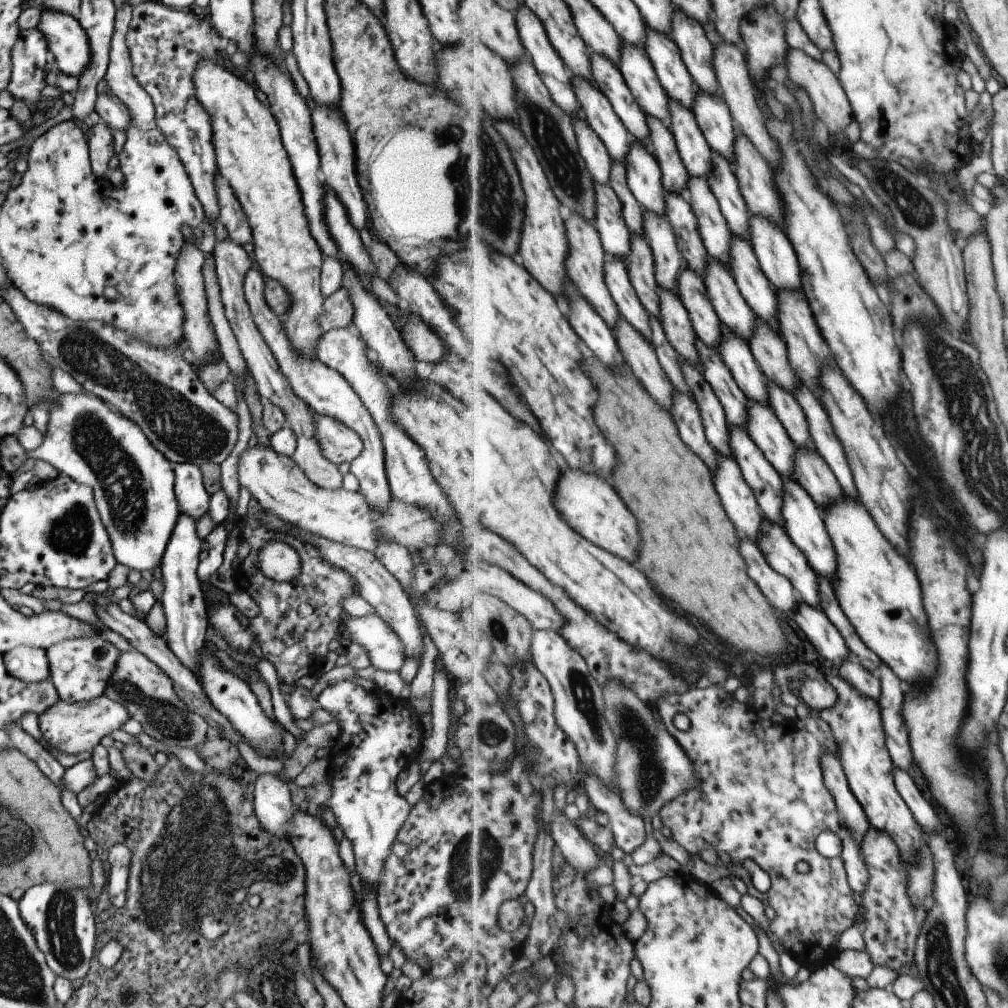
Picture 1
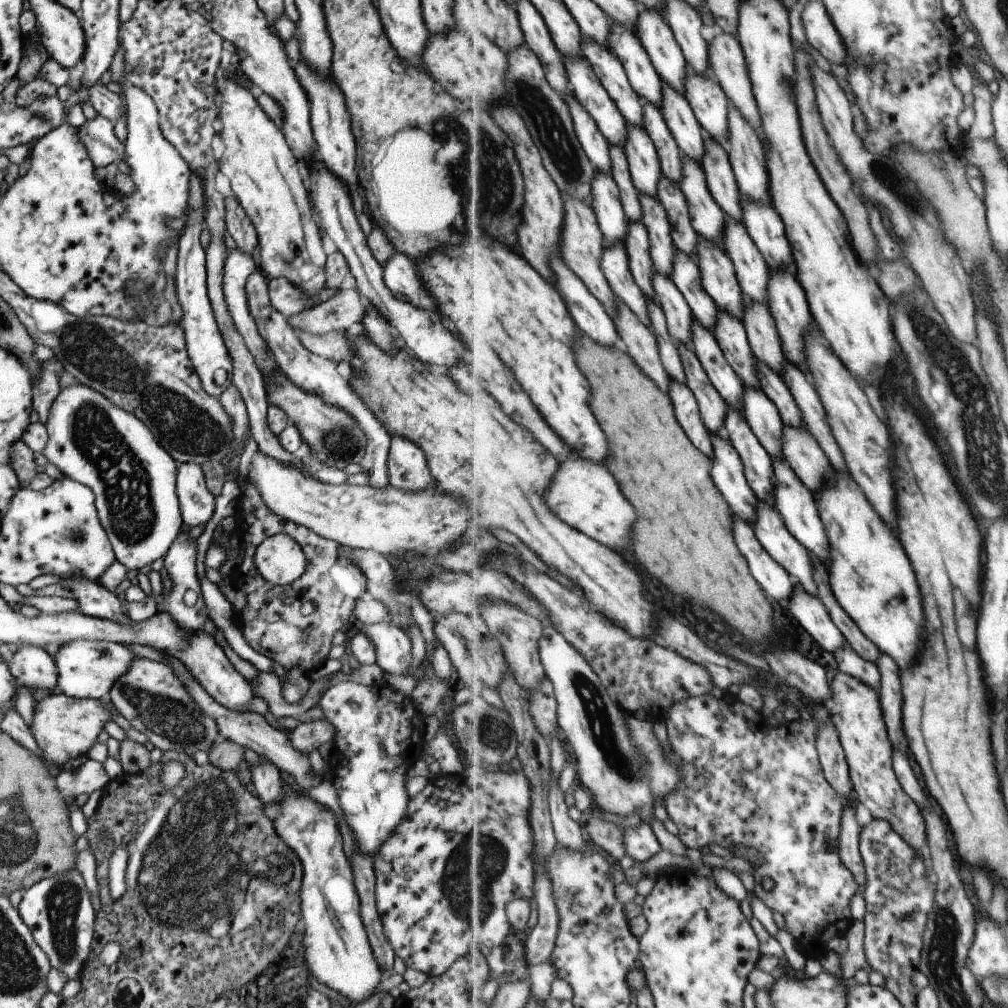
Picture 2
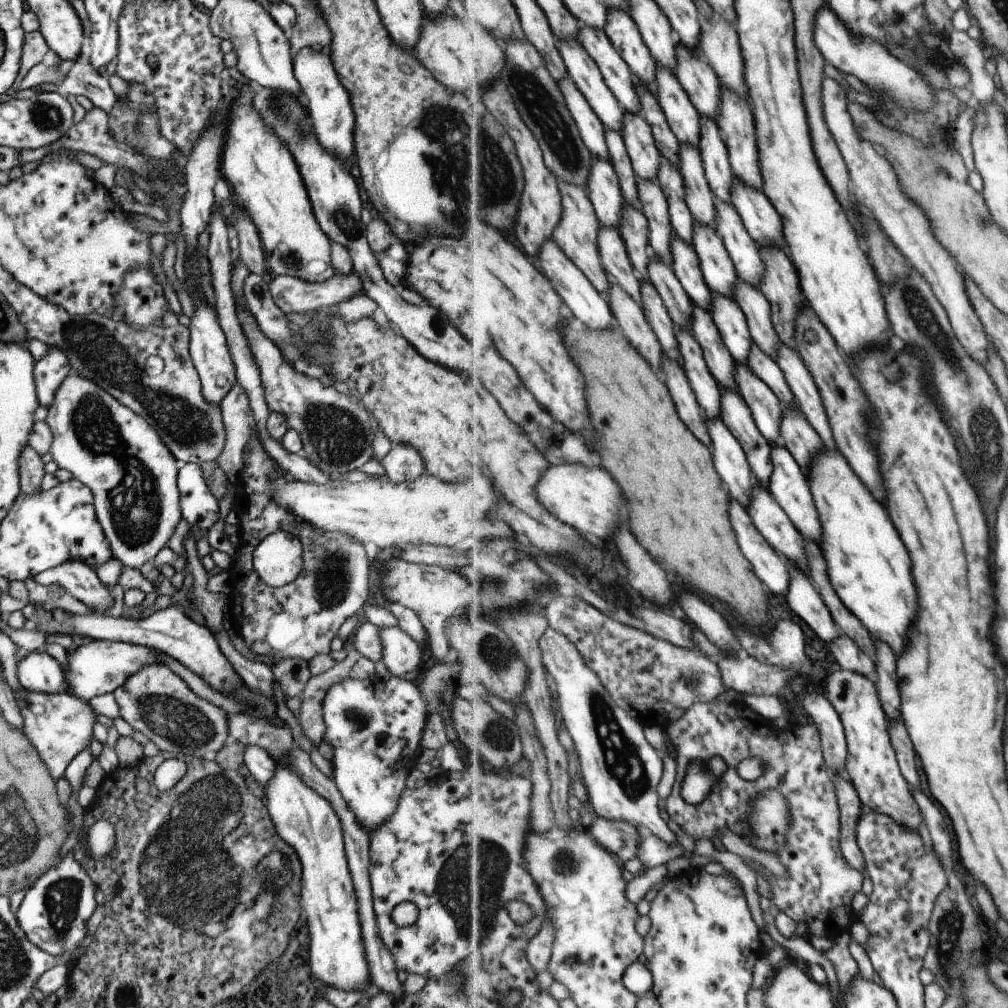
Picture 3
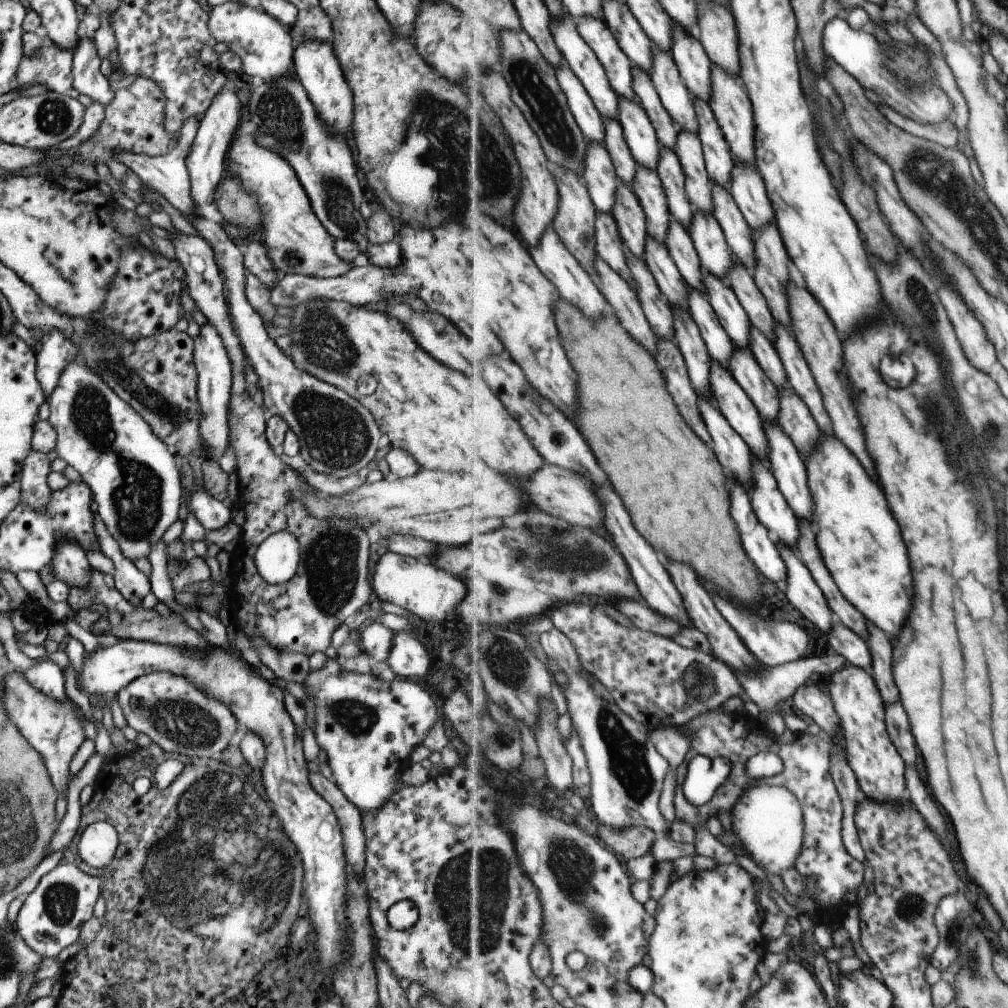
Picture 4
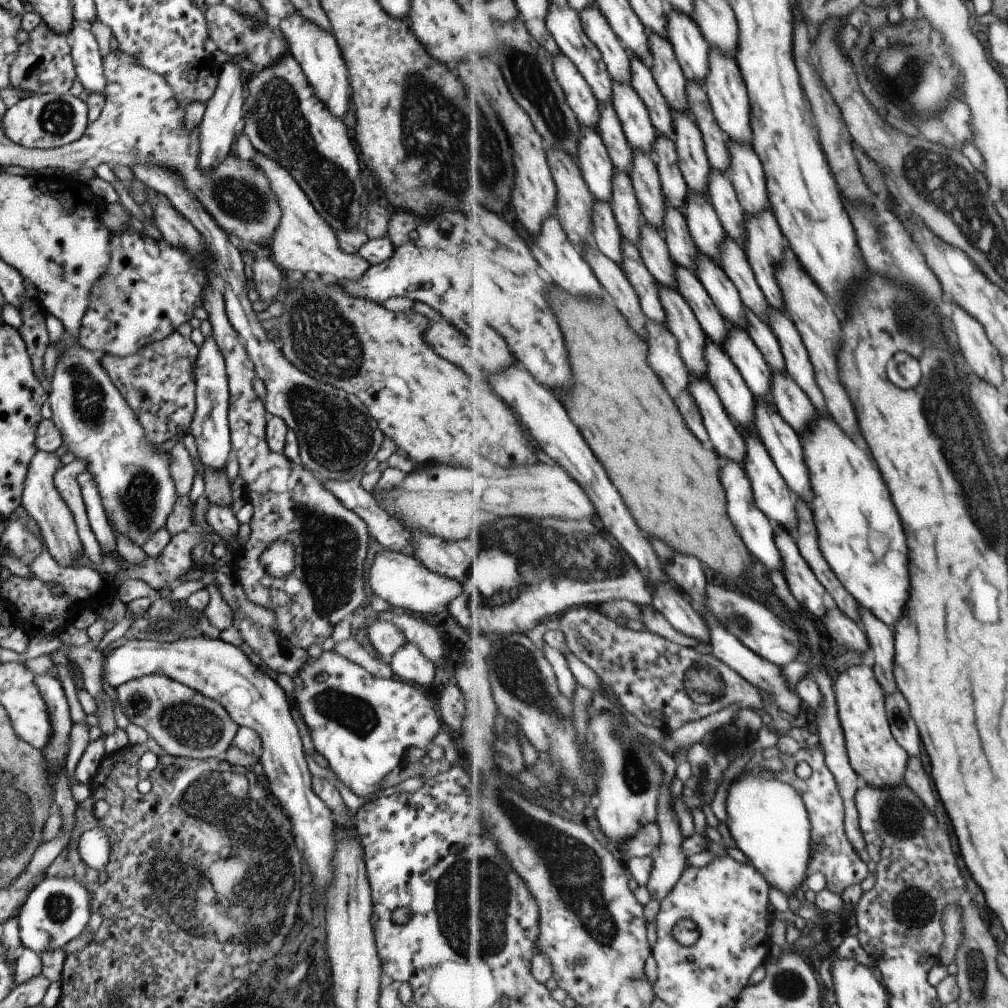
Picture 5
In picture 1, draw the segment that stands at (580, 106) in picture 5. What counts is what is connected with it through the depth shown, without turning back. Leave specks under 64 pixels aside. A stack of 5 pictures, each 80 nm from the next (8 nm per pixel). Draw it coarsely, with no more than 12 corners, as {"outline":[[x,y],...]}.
{"outline":[[583,116],[574,120],[594,184],[609,185],[614,158]]}

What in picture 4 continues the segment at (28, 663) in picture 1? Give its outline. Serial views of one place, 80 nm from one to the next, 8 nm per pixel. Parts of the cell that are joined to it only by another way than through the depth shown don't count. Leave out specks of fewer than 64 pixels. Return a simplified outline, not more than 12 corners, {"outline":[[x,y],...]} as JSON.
{"outline":[[53,661],[34,664],[23,674],[47,698],[60,703],[63,673]]}

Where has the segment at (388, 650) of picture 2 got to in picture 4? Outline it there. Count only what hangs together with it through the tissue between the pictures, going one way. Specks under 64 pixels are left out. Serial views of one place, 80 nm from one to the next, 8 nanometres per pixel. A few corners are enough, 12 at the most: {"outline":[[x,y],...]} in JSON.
{"outline":[[394,632],[387,665],[395,677],[421,680],[431,662],[421,643]]}

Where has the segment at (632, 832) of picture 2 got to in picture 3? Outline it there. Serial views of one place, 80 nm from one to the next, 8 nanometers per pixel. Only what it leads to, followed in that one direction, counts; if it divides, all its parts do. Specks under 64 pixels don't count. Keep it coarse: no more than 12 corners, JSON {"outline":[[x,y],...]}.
{"outline":[[642,837],[638,856],[645,871],[687,854],[676,841]]}

